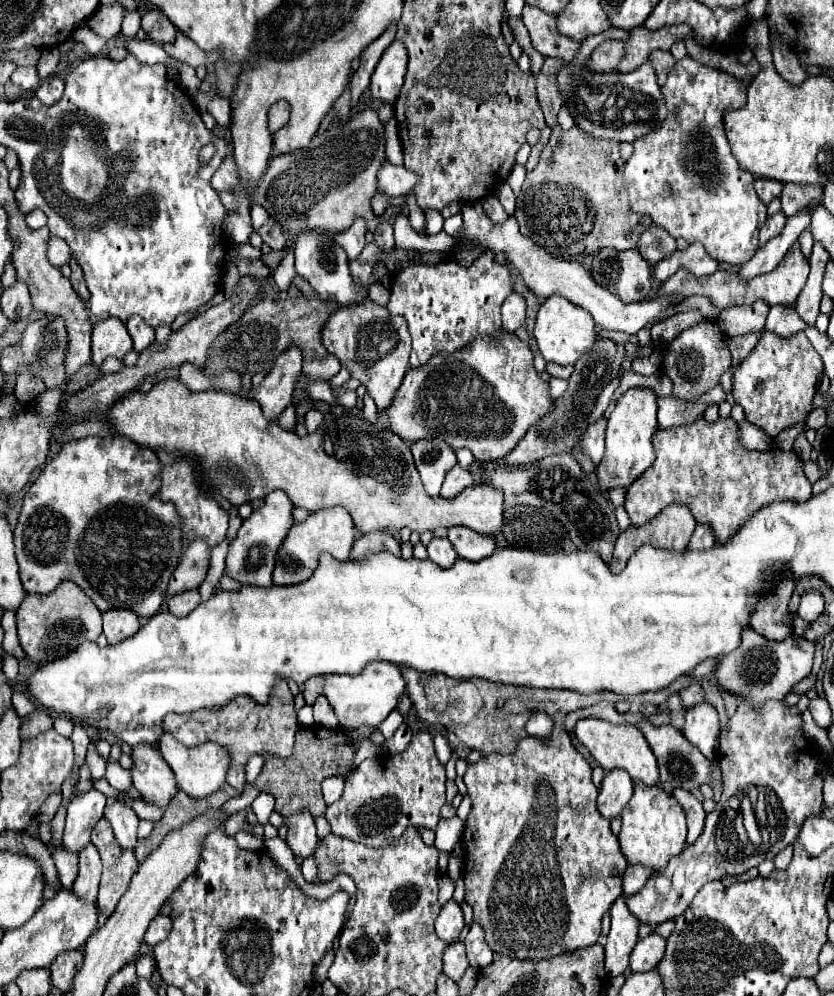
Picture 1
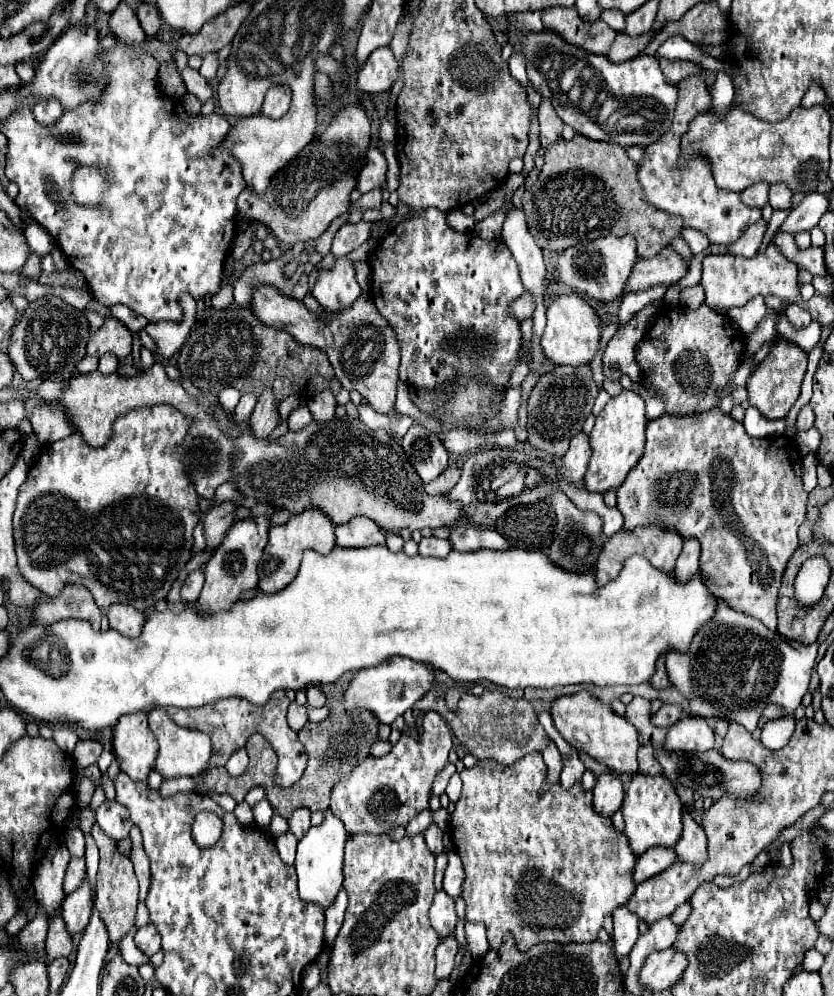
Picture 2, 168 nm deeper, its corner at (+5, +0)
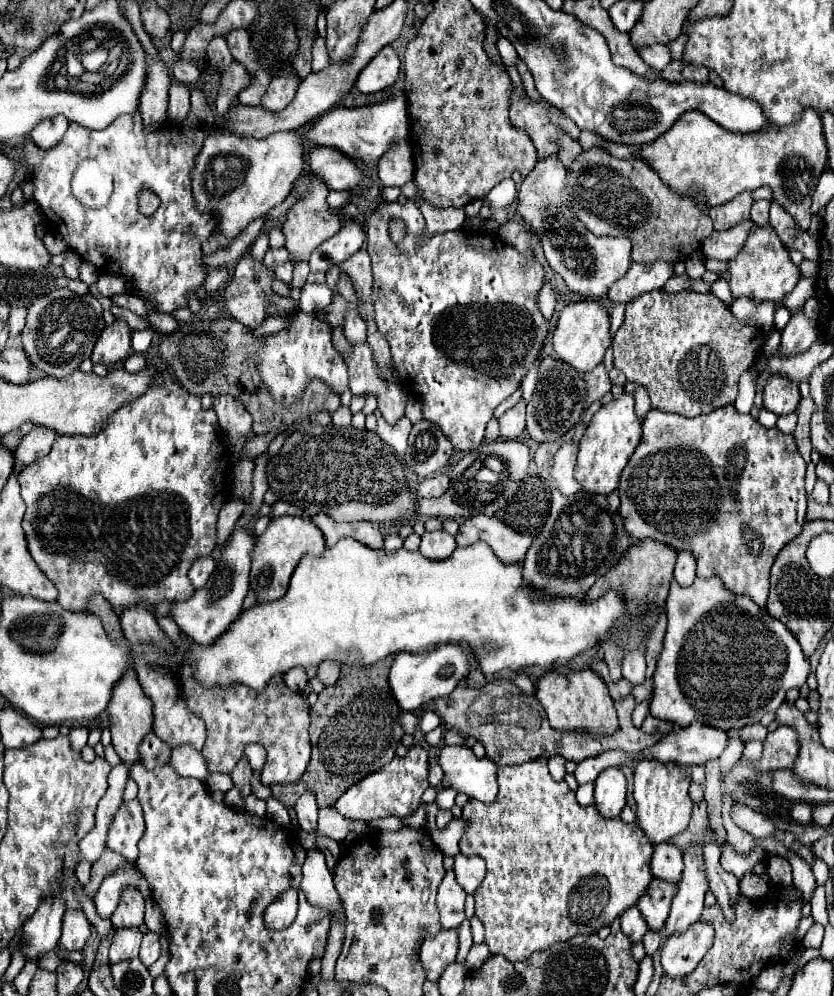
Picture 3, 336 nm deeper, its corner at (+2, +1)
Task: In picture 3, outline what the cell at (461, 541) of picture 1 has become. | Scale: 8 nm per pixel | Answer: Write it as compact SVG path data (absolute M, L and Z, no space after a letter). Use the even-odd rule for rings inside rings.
M472 516L464 520L456 534L458 546L470 546L476 542L486 542L500 562L518 564L524 560L526 550L532 544L530 534L520 534L510 526L502 524L498 518L490 516Z

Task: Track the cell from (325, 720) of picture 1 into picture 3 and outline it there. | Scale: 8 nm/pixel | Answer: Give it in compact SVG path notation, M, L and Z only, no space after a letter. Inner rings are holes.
M324 660L324 664L318 666L318 676L322 678L324 686L334 686L340 676L340 666L332 664L332 660Z

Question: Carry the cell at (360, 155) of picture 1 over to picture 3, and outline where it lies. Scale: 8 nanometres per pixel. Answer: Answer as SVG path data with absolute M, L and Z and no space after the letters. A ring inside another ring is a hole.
M310 170L300 174L300 178L294 184L294 190L300 194L300 200L288 210L286 222L282 224L282 234L286 238L284 248L290 252L292 262L308 262L312 250L320 242L334 236L340 230L342 224L340 224L340 218L328 210L326 196L328 196L330 190L326 188L326 184L322 180L318 180L314 174L310 174Z

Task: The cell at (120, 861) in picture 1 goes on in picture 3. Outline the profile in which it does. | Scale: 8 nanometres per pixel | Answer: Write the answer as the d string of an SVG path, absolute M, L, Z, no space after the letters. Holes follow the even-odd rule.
M126 890L120 898L118 908L112 914L114 928L130 928L140 926L144 922L144 898L138 890Z

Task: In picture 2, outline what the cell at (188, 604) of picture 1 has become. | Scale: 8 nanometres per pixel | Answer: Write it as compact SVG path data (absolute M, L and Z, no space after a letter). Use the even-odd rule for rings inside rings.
M197 569L197 571L193 571L193 573L183 581L181 601L183 601L183 603L195 603L195 601L199 599L201 589L203 589L203 571Z

